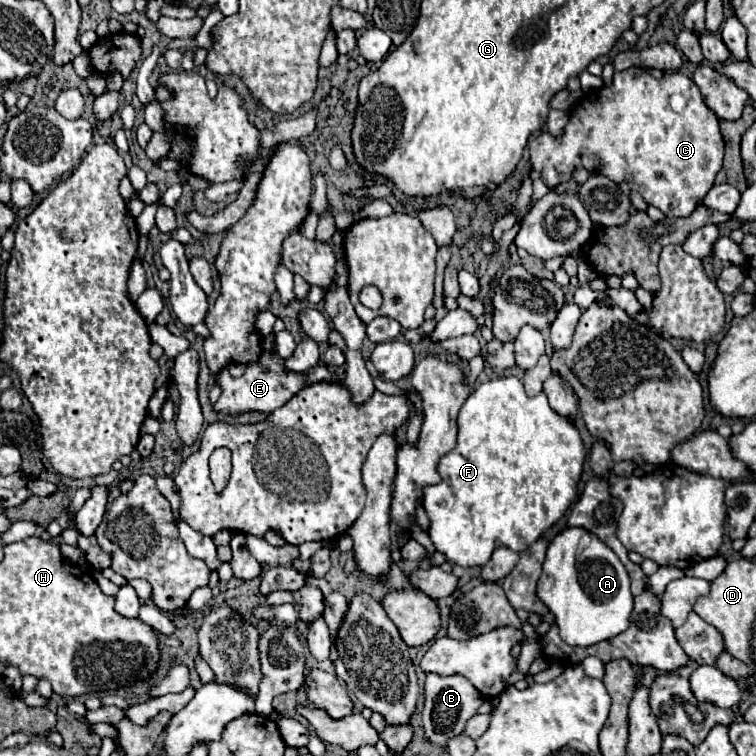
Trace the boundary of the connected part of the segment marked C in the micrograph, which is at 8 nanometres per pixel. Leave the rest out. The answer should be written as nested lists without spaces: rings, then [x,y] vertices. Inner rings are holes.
[[[642,68],[614,72],[612,84],[584,98],[570,112],[570,120],[564,126],[562,136],[550,136],[550,132],[542,132],[540,136],[530,138],[528,148],[532,170],[540,172],[542,182],[548,188],[568,182],[570,176],[582,166],[590,174],[602,174],[616,184],[634,184],[630,188],[640,192],[650,206],[660,208],[668,218],[684,218],[698,208],[698,202],[702,202],[706,192],[714,186],[714,178],[722,168],[724,152],[718,118],[706,108],[698,86],[680,72],[654,78]]]

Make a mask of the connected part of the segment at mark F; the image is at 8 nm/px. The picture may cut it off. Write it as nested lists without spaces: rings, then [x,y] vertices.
[[[502,376],[480,384],[462,404],[456,426],[456,446],[438,462],[442,480],[424,488],[422,504],[430,520],[428,536],[434,548],[452,564],[484,566],[496,548],[506,546],[522,552],[564,516],[578,492],[586,448],[576,426],[550,408],[546,394],[526,396],[516,376]]]

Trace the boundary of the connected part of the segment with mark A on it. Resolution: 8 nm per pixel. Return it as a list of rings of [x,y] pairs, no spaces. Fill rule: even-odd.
[[[578,526],[560,530],[548,544],[540,584],[546,578],[552,578],[554,586],[548,592],[542,592],[542,586],[538,586],[538,598],[556,616],[560,636],[566,644],[592,646],[618,636],[628,628],[634,604],[628,572],[618,556],[604,542],[600,542],[594,532]]]

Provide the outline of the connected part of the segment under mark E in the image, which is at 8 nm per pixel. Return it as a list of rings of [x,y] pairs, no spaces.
[[[264,338],[264,354],[260,356],[260,360],[256,364],[248,364],[246,372],[240,378],[232,378],[228,374],[228,368],[224,368],[216,382],[222,386],[222,396],[218,398],[218,402],[214,404],[214,410],[218,414],[230,414],[230,416],[238,416],[244,412],[274,412],[276,408],[284,406],[292,396],[296,396],[304,386],[308,386],[310,382],[298,374],[292,372],[284,366],[284,360],[278,356],[278,352],[270,352],[274,350],[274,344],[270,338]]]

